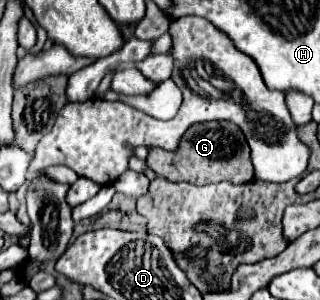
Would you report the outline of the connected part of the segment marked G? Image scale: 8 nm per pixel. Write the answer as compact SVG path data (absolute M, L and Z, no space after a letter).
M204 122L194 124L182 138L182 144L176 152L150 150L146 164L158 176L168 178L170 182L190 182L190 184L212 184L228 180L232 182L232 160L250 160L250 148L242 130L232 122Z

